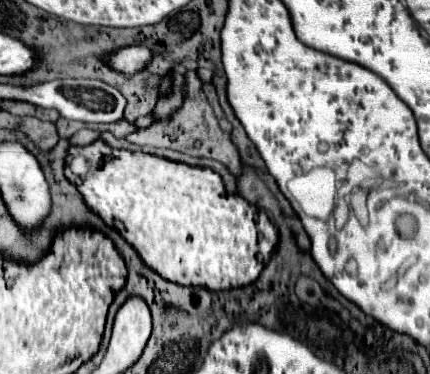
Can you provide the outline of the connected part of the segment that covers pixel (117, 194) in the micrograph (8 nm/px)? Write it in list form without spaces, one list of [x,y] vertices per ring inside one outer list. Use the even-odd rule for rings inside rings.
[[[97,139],[87,147],[69,149],[67,179],[71,179],[71,183],[81,191],[91,211],[97,213],[109,227],[115,227],[137,249],[149,269],[179,285],[201,285],[211,291],[251,285],[259,279],[267,259],[271,259],[279,243],[279,231],[269,221],[265,211],[247,203],[247,199],[239,193],[229,195],[221,175],[205,167],[191,167],[187,163],[175,163],[147,153],[131,153],[125,149],[119,151]],[[75,155],[83,157],[83,177],[69,171],[69,161]]]

